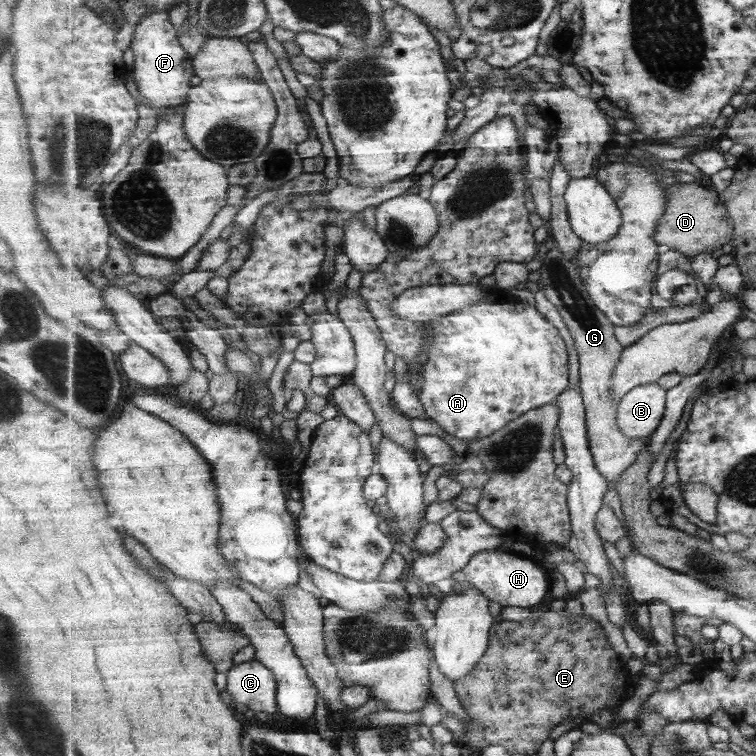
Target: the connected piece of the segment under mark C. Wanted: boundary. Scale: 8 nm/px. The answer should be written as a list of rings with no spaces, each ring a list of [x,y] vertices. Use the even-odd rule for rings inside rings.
[[[257,660],[234,664],[228,672],[226,691],[234,701],[243,704],[252,712],[279,712],[278,681],[267,665]]]

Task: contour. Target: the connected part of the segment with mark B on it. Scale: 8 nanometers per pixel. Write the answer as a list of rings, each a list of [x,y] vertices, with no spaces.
[[[651,383],[635,387],[619,402],[618,424],[619,428],[633,439],[645,439],[647,443],[652,435],[658,431],[666,416],[668,390],[659,383]]]

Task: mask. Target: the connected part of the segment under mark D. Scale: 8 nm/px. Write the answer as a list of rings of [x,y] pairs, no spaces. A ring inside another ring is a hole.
[[[679,182],[667,186],[666,193],[666,211],[654,234],[658,244],[666,244],[671,250],[682,252],[690,258],[702,252],[712,253],[725,244],[732,244],[735,222],[722,203],[719,191],[715,191],[707,183]]]

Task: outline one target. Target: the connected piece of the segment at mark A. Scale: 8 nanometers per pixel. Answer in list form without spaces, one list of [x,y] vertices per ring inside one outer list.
[[[495,288],[477,304],[433,321],[432,327],[434,330],[432,330],[431,334],[431,345],[429,345],[427,351],[427,359],[423,363],[422,389],[417,394],[427,411],[427,416],[436,421],[441,426],[441,429],[453,437],[465,441],[489,437],[491,434],[495,434],[495,432],[507,427],[511,421],[526,415],[526,412],[555,402],[558,396],[565,392],[567,386],[569,386],[569,352],[567,352],[567,344],[565,344],[561,332],[534,305],[531,306],[528,301],[519,301],[507,295],[506,290]]]

